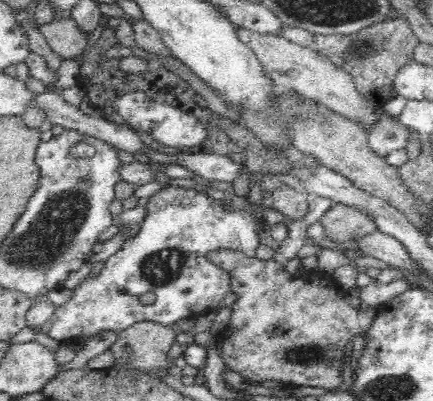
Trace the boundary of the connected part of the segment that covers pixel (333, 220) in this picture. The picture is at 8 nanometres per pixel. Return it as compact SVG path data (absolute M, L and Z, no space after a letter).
M341 203L333 204L320 218L320 223L326 240L333 240L335 244L359 240L378 230L370 216Z

